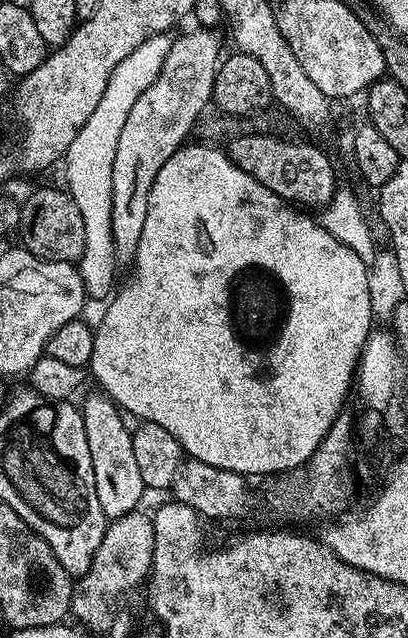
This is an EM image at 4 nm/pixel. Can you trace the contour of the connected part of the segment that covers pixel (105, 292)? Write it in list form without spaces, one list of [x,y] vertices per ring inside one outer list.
[[[163,33],[148,37],[139,43],[139,47],[135,47],[135,51],[131,51],[131,55],[127,55],[127,59],[123,59],[123,63],[119,63],[119,67],[115,67],[115,71],[111,71],[103,99],[99,99],[95,111],[91,111],[91,119],[83,123],[63,158],[64,164],[69,164],[65,169],[64,184],[75,199],[75,207],[79,207],[79,215],[83,215],[83,227],[87,231],[87,243],[83,247],[79,268],[85,292],[90,298],[108,298],[115,289],[113,269],[118,268],[118,263],[113,254],[111,235],[111,163],[115,163],[119,131],[123,131],[123,123],[127,123],[127,114],[139,95],[143,95],[143,91],[155,83],[173,43],[174,38]]]

